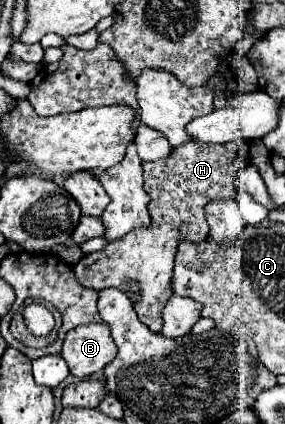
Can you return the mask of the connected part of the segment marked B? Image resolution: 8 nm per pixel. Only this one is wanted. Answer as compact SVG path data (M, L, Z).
M96 322L70 330L64 338L62 356L68 362L70 374L76 378L86 378L102 370L116 356L110 326L106 322Z

